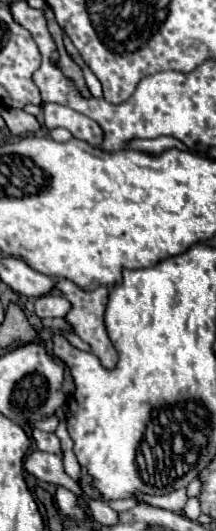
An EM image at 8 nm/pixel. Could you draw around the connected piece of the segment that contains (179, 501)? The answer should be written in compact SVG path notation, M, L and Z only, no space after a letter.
M176 489L176 491L168 493L168 495L146 495L146 493L134 493L132 497L138 499L138 501L148 503L148 505L152 505L152 507L168 509L168 511L174 511L174 513L182 511L182 507L184 507L184 503L186 503L186 499L188 499L188 497L186 497L186 489Z

